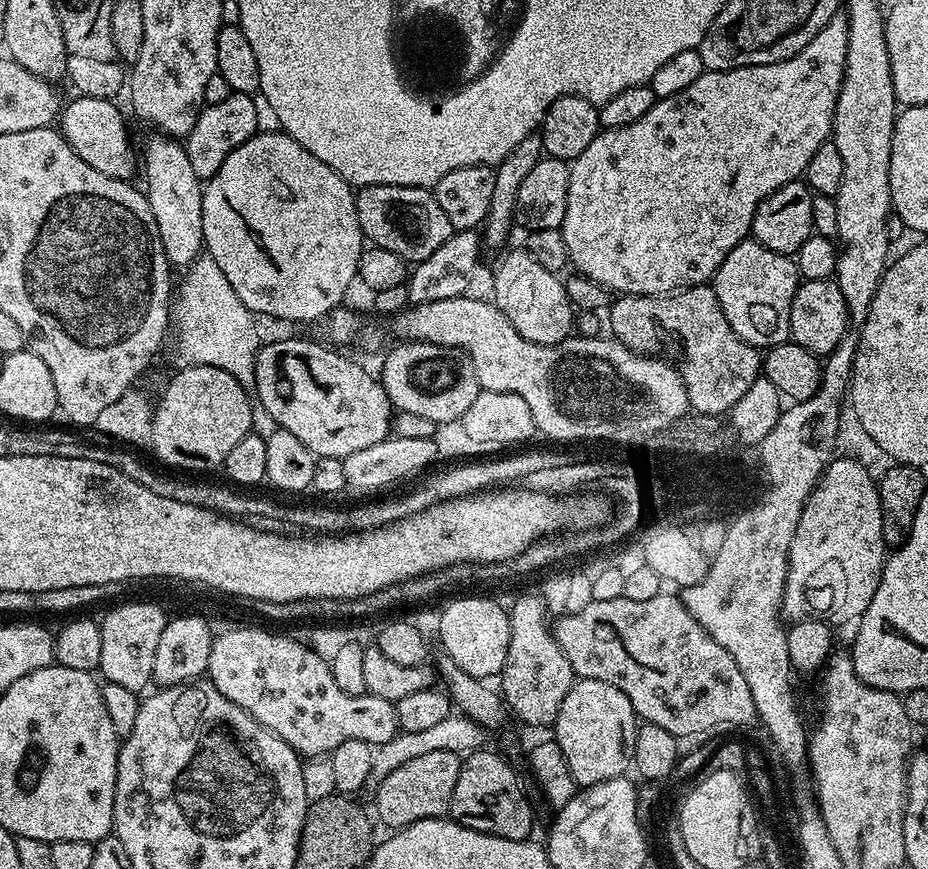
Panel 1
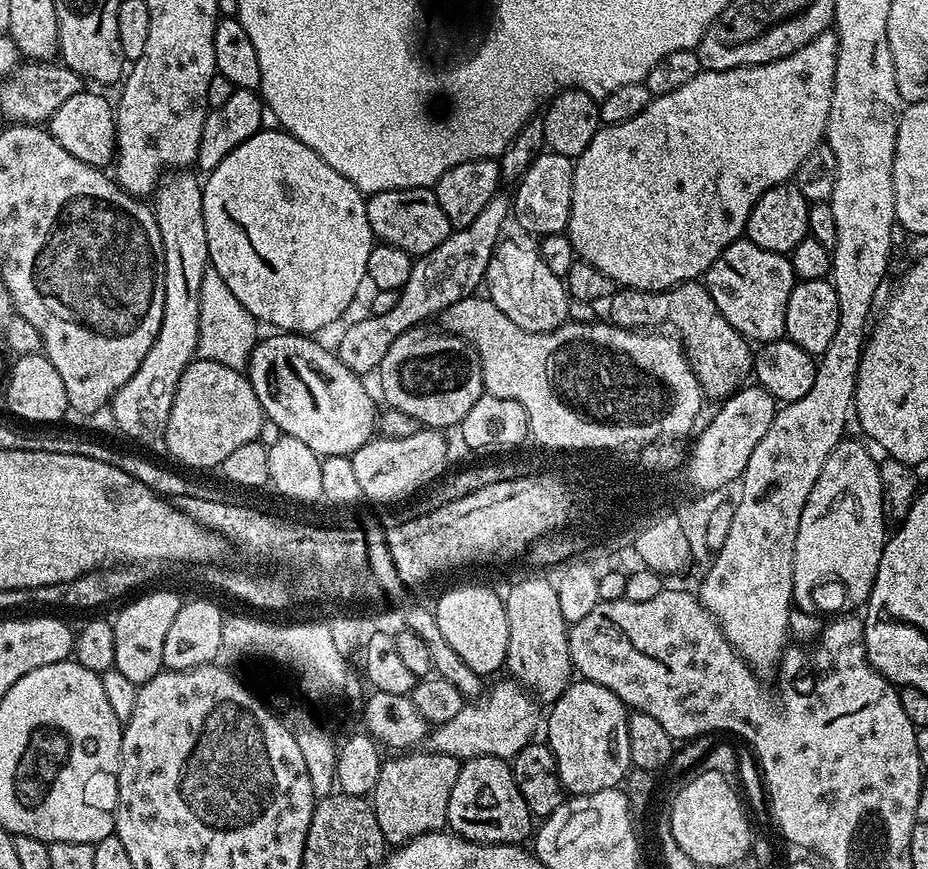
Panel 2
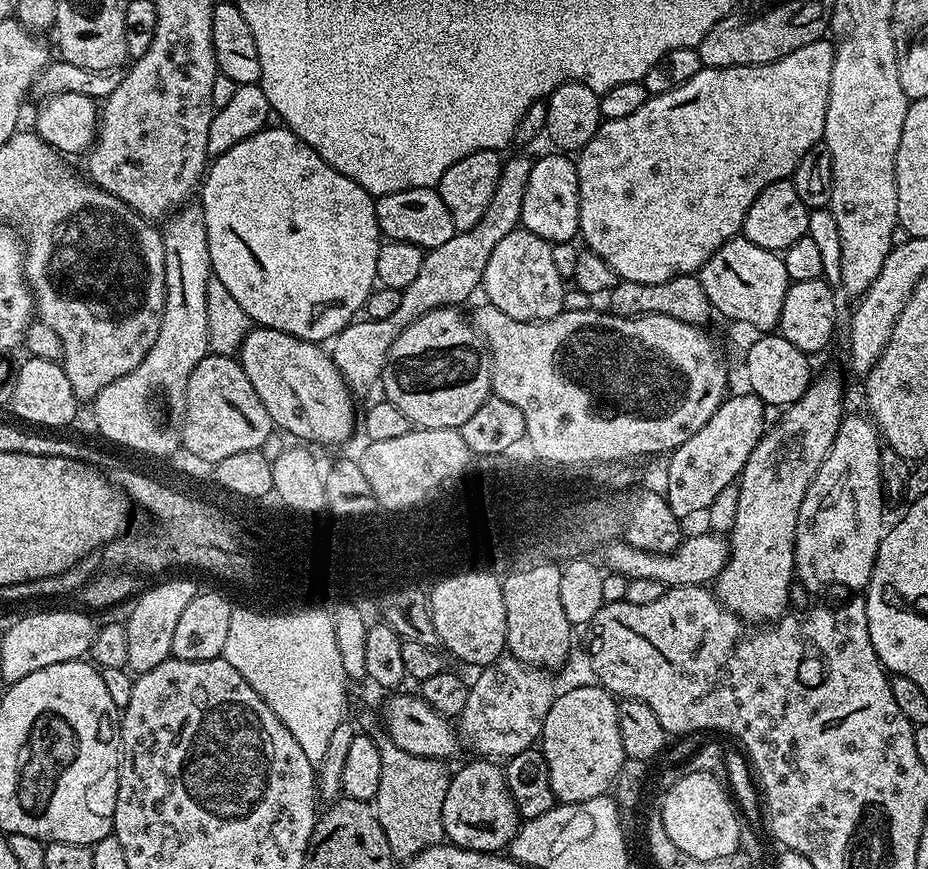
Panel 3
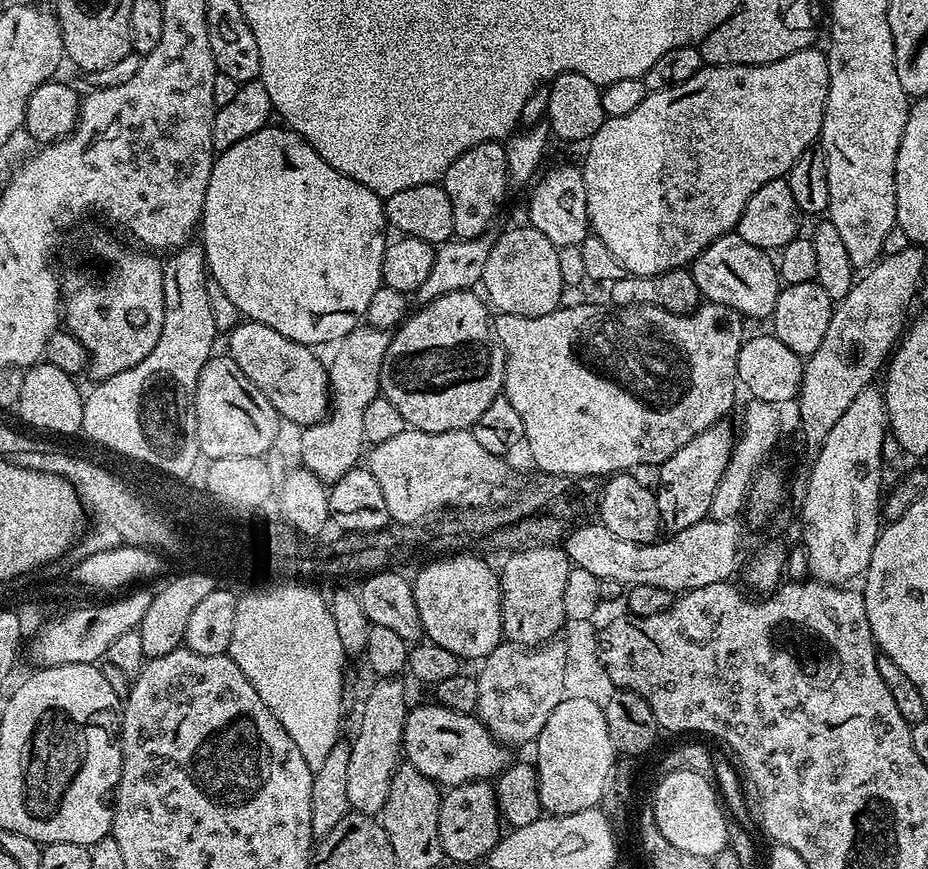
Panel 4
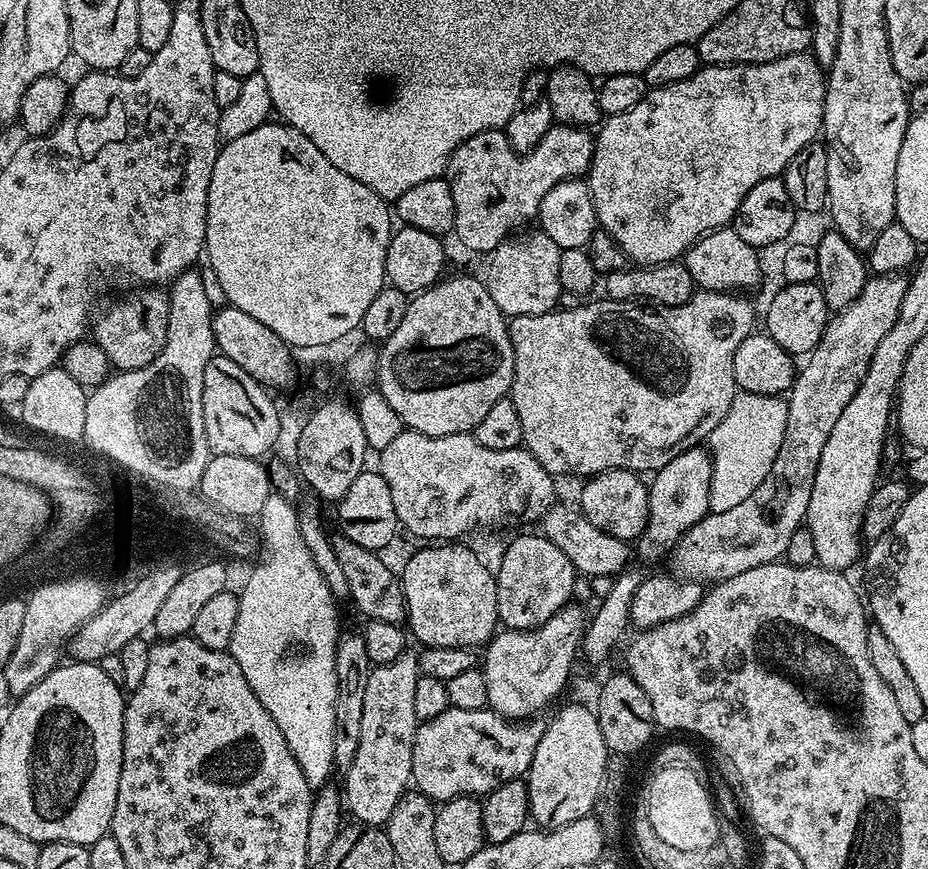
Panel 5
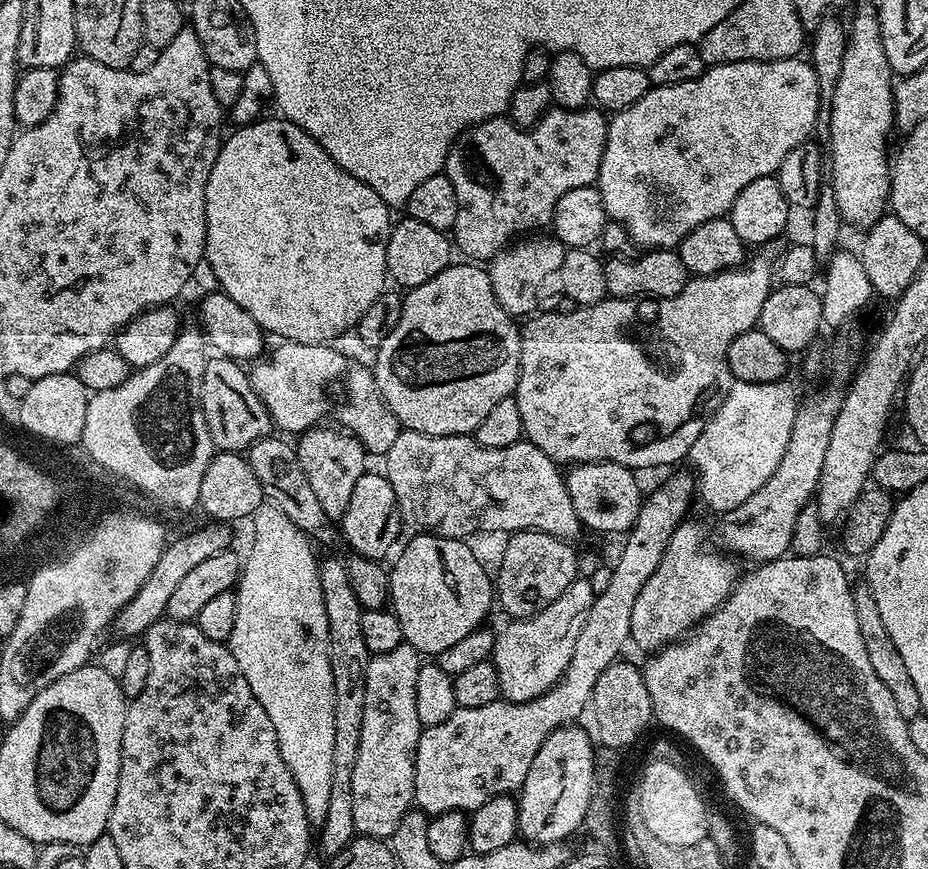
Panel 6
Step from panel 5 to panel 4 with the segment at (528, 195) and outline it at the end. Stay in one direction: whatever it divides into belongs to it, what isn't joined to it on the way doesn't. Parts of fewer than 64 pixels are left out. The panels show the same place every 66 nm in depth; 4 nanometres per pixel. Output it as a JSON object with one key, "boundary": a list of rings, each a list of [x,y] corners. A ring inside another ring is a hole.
{"boundary":[[[491,140],[466,150],[466,154],[459,156],[444,171],[442,186],[446,190],[446,198],[450,198],[450,210],[454,210],[455,235],[462,240],[485,235],[510,193],[504,144]]]}

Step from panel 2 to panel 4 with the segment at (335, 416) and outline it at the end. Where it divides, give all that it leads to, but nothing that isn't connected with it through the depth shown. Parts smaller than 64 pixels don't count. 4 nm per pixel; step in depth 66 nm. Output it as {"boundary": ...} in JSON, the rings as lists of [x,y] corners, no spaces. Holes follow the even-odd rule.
{"boundary":[[[245,319],[236,324],[227,333],[227,355],[231,356],[242,374],[270,398],[270,406],[285,421],[299,426],[316,424],[325,419],[330,411],[330,389],[325,361],[315,356],[313,349],[307,344],[299,344],[286,334],[278,334],[278,330],[270,330],[270,326],[262,326],[262,322]]]}

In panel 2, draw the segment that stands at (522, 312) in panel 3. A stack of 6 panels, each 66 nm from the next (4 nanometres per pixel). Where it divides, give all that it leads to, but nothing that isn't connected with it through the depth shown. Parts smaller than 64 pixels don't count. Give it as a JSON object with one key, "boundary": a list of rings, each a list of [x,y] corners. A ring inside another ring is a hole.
{"boundary":[[[527,234],[503,237],[487,264],[485,287],[487,297],[494,302],[510,322],[531,332],[553,332],[567,323],[569,294],[563,279],[544,262],[539,243]]]}

